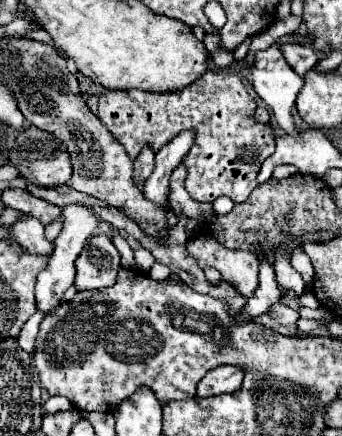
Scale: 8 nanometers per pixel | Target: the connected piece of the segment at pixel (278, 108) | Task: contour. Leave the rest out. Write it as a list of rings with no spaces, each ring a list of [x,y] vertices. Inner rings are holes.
[[[272,44],[270,48],[256,52],[256,60],[252,64],[252,86],[256,90],[256,94],[266,102],[266,106],[274,112],[276,124],[286,132],[286,134],[300,134],[300,130],[294,128],[294,120],[292,120],[292,108],[296,102],[296,96],[300,92],[300,88],[304,86],[304,78],[300,78],[284,60],[284,54],[280,50],[280,44]]]

